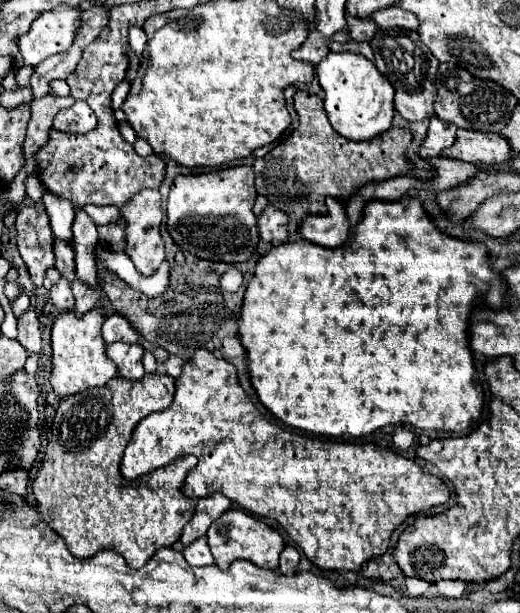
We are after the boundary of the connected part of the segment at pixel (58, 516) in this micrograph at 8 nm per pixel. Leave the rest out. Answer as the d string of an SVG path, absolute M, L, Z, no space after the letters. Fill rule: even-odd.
M154 372L154 374L146 374L140 382L132 382L132 380L124 380L124 378L116 376L116 378L112 378L108 384L100 386L100 388L90 388L90 390L86 390L86 392L80 392L80 394L76 394L76 396L66 396L66 398L60 400L60 404L58 404L58 408L56 408L56 414L54 414L54 418L52 418L50 440L48 440L44 458L42 458L40 468L38 468L38 472L36 472L36 480L32 482L32 492L34 492L34 498L36 498L36 508L38 508L38 512L42 514L42 520L44 520L58 536L64 538L64 542L66 542L68 550L72 552L72 556L76 556L76 558L80 558L80 560L86 560L86 558L92 558L92 556L94 556L96 552L100 552L100 550L114 550L114 552L118 552L120 556L124 556L124 560L126 560L126 564L128 564L130 568L138 570L138 568L142 568L142 566L156 554L156 550L166 548L166 546L172 546L174 542L178 542L178 538L180 538L180 534L182 534L182 528L190 522L190 516L194 514L194 502L182 494L182 484L184 484L186 472L196 464L196 456L180 458L180 460L168 464L166 468L159 468L140 477L139 480L124 480L124 478L120 476L120 460L122 460L122 454L124 454L124 446L128 444L128 440L130 440L130 436L132 436L134 426L136 426L142 418L146 418L148 414L166 410L166 408L172 404L172 400L174 400L174 378L164 376L164 374L156 374L156 372Z

